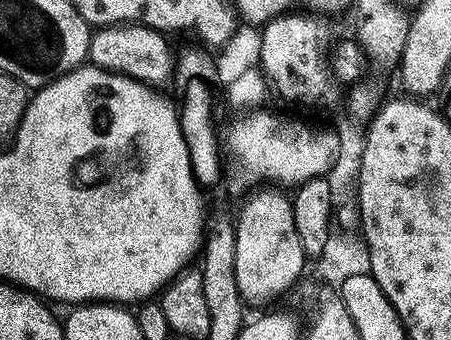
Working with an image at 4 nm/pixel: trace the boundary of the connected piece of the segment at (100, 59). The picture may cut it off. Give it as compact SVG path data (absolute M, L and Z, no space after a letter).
M115 23L111 27L101 27L91 32L89 49L90 62L106 71L116 71L133 77L137 81L156 89L170 80L175 73L176 52L171 52L167 44L168 36L162 31L154 31L143 23Z

